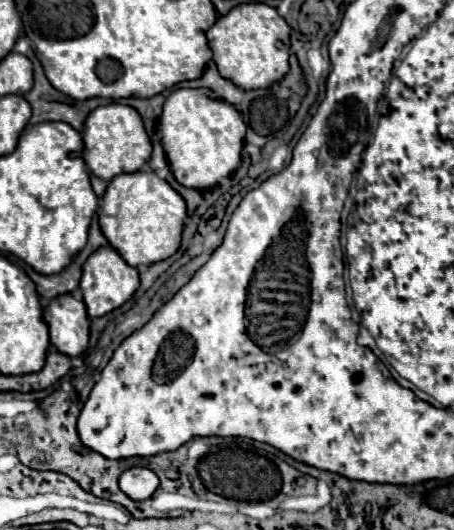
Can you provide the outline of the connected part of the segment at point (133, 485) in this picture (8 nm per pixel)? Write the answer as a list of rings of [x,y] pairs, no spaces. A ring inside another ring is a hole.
[[[129,468],[119,476],[119,488],[131,500],[147,500],[159,488],[159,478],[149,468]]]

